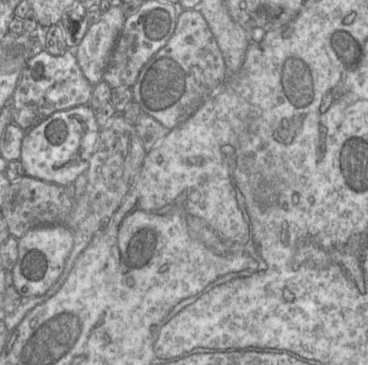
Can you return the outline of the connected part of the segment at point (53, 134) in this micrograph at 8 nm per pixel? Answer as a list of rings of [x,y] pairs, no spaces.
[[[80,105],[68,110],[54,112],[28,130],[22,139],[20,162],[25,175],[63,187],[74,183],[80,174],[86,173],[88,170],[90,159],[99,138],[99,132],[100,128],[96,122],[95,111],[90,105]]]

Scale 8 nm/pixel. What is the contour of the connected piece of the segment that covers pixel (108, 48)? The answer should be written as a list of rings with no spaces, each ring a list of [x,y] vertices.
[[[119,3],[112,5],[100,19],[89,25],[74,54],[84,76],[95,86],[103,80],[110,55],[124,26],[126,17]]]

